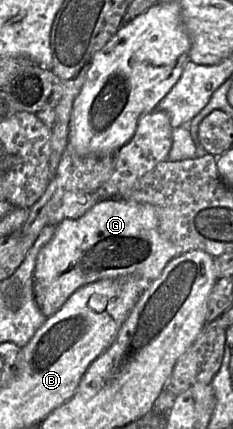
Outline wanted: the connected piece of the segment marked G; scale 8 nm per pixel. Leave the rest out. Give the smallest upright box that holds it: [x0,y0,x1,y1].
[33,198,177,317]

